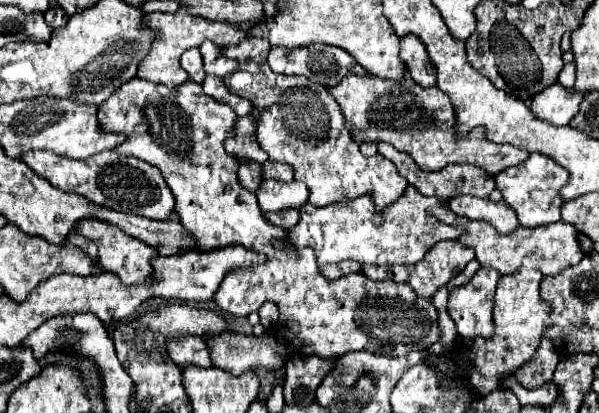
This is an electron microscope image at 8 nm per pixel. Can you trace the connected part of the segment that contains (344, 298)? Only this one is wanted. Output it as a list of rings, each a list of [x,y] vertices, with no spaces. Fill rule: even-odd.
[[[134,77],[134,79],[130,79],[128,83],[124,83],[124,87],[120,87],[120,91],[114,91],[114,93],[112,93],[112,99],[106,99],[106,101],[98,107],[98,121],[100,121],[100,127],[102,127],[104,131],[116,131],[116,133],[128,135],[128,141],[124,141],[122,145],[118,145],[114,151],[116,151],[118,155],[140,157],[142,161],[152,163],[152,165],[156,165],[156,167],[162,171],[162,175],[164,175],[168,187],[170,187],[172,193],[174,193],[176,211],[180,213],[180,223],[182,223],[184,229],[190,231],[190,235],[196,239],[196,247],[200,250],[207,251],[210,249],[219,249],[220,247],[230,244],[240,244],[248,249],[252,249],[252,251],[256,251],[256,253],[262,253],[262,255],[266,257],[264,263],[232,269],[232,271],[224,277],[224,281],[222,281],[222,285],[220,285],[220,291],[218,291],[218,295],[216,295],[218,307],[220,307],[222,311],[232,313],[232,315],[250,315],[252,311],[258,311],[258,307],[260,307],[262,303],[274,301],[274,303],[278,305],[278,309],[280,309],[280,321],[278,321],[278,323],[280,323],[280,331],[284,331],[286,335],[290,335],[290,339],[286,339],[286,341],[290,341],[292,347],[294,347],[296,351],[300,351],[300,353],[308,353],[308,355],[316,353],[316,355],[326,357],[326,359],[330,359],[330,357],[340,357],[340,355],[344,355],[344,353],[348,353],[348,351],[372,351],[372,353],[376,353],[376,355],[394,355],[394,357],[398,357],[398,355],[408,355],[410,351],[424,351],[424,349],[428,349],[432,343],[436,343],[436,341],[440,339],[436,307],[432,305],[432,301],[420,299],[420,297],[412,291],[410,285],[406,285],[406,283],[394,283],[394,281],[372,281],[372,279],[368,281],[368,277],[362,275],[362,273],[360,273],[360,275],[344,275],[344,277],[340,277],[340,279],[336,279],[336,281],[328,281],[326,277],[320,275],[320,271],[318,271],[318,267],[316,267],[316,255],[314,255],[314,251],[312,251],[310,247],[304,247],[304,249],[292,247],[292,245],[288,243],[288,233],[286,233],[286,229],[276,227],[276,225],[272,225],[272,223],[268,223],[268,221],[264,219],[264,215],[262,215],[262,211],[260,211],[260,207],[258,207],[256,195],[254,195],[252,191],[248,191],[246,187],[242,187],[242,183],[238,181],[238,175],[236,175],[236,171],[238,171],[238,161],[236,161],[236,157],[234,157],[234,155],[228,155],[228,151],[224,151],[224,139],[228,139],[228,137],[234,135],[236,119],[238,119],[238,115],[236,115],[228,105],[216,103],[216,99],[208,99],[208,97],[204,95],[200,83],[192,83],[192,81],[188,81],[188,83],[184,83],[184,85],[176,87],[176,89],[168,89],[168,87],[164,87],[164,85],[154,85],[154,83],[148,83],[148,81],[144,81],[144,79]]]

